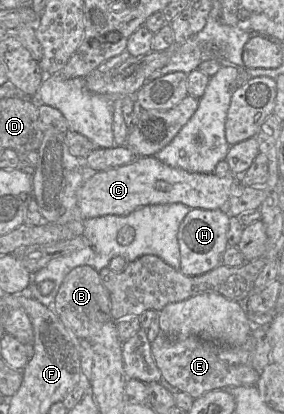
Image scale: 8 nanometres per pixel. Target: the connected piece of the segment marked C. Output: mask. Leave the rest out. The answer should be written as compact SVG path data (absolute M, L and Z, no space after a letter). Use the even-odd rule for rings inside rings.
M156 156L138 157L129 164L116 168L90 172L79 190L78 205L80 219L100 217L104 215L124 216L136 209L155 204L182 203L191 209L225 209L230 197L233 195L235 183L239 183L240 176L228 174L225 177L218 177L214 173L189 172L181 168L173 168Z

